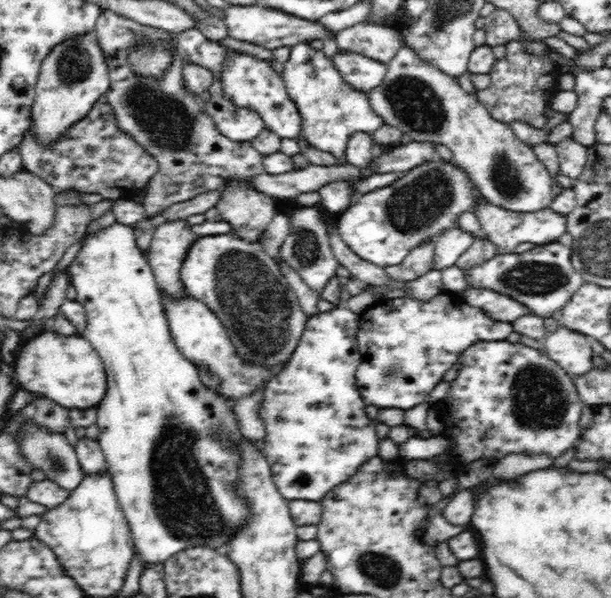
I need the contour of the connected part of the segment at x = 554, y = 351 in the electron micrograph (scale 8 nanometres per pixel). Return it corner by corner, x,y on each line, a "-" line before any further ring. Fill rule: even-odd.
562,326
547,333
542,342
548,358
560,365
566,374
573,377
594,368
592,347
587,335

